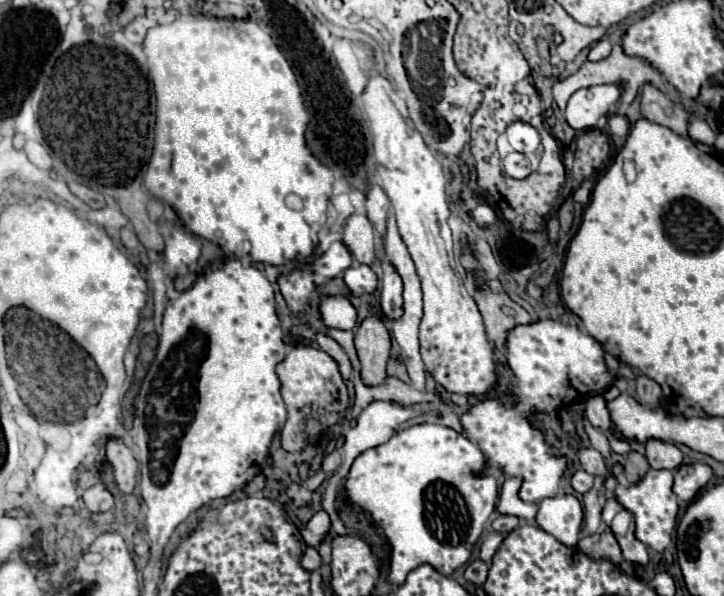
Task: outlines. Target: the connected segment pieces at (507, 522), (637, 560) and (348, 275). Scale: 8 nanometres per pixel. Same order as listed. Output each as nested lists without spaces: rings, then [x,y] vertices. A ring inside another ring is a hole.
[[[499,515],[499,517],[493,521],[493,529],[499,531],[499,533],[509,533],[509,531],[513,531],[517,525],[519,525],[519,517],[513,517],[513,515]]]
[[[631,523],[631,527],[625,535],[617,535],[617,541],[619,541],[619,545],[623,549],[623,557],[627,561],[635,563],[637,567],[643,567],[649,561],[647,547],[635,537],[635,523]]]
[[[353,265],[343,273],[343,281],[355,295],[369,295],[377,287],[377,275],[369,265]]]

